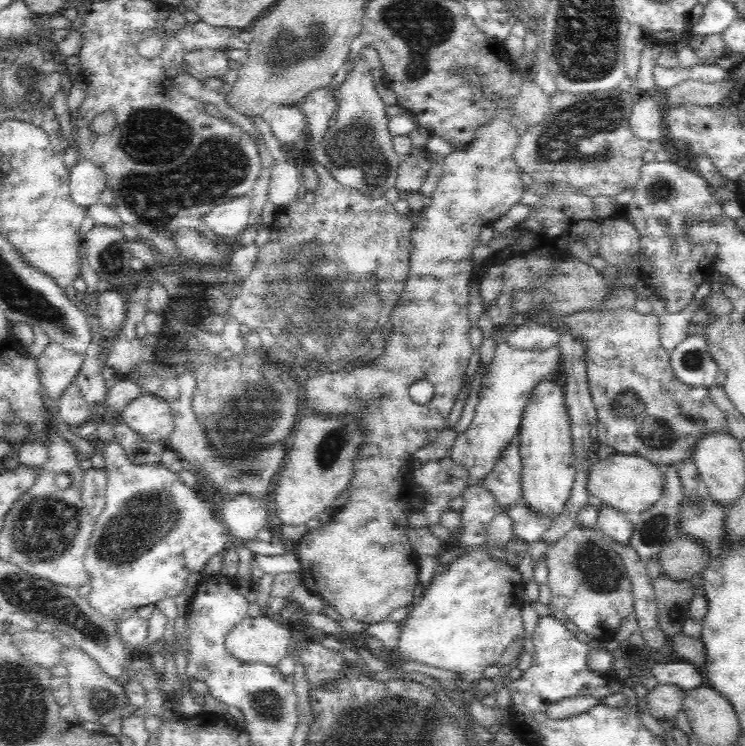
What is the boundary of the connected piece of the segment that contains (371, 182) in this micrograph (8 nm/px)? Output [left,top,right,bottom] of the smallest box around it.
[314,52,402,198]

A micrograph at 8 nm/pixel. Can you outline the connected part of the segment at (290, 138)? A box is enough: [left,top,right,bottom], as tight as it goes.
[270,104,307,149]

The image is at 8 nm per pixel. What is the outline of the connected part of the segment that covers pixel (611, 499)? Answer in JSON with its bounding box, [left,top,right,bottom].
[588,454,664,513]

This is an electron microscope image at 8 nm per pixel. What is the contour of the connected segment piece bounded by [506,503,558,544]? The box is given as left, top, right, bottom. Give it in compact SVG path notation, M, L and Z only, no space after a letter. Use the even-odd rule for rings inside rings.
M518 504L512 508L507 508L508 517L514 525L514 532L512 535L516 537L517 541L524 541L525 544L532 544L540 541L542 534L550 529L550 526L558 520L544 517L544 515L538 515L532 513L526 504Z

